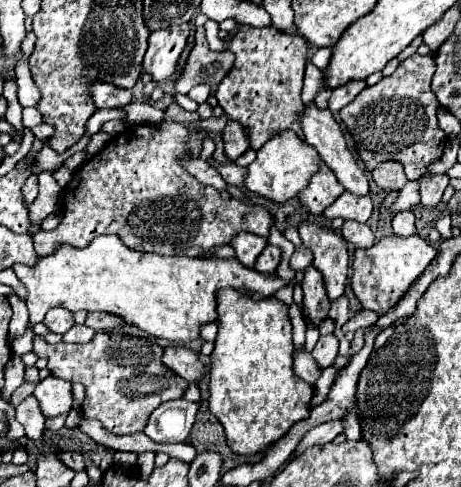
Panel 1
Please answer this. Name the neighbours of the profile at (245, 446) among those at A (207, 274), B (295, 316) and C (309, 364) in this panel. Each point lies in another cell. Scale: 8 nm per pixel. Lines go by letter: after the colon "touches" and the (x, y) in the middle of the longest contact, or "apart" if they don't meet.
A: touches (237, 290)
B: touches (291, 330)
C: touches (297, 375)

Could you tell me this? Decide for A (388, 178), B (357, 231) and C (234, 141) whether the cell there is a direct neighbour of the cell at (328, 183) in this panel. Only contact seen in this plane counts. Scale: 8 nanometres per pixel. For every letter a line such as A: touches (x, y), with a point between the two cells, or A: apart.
A: apart
B: apart
C: apart

